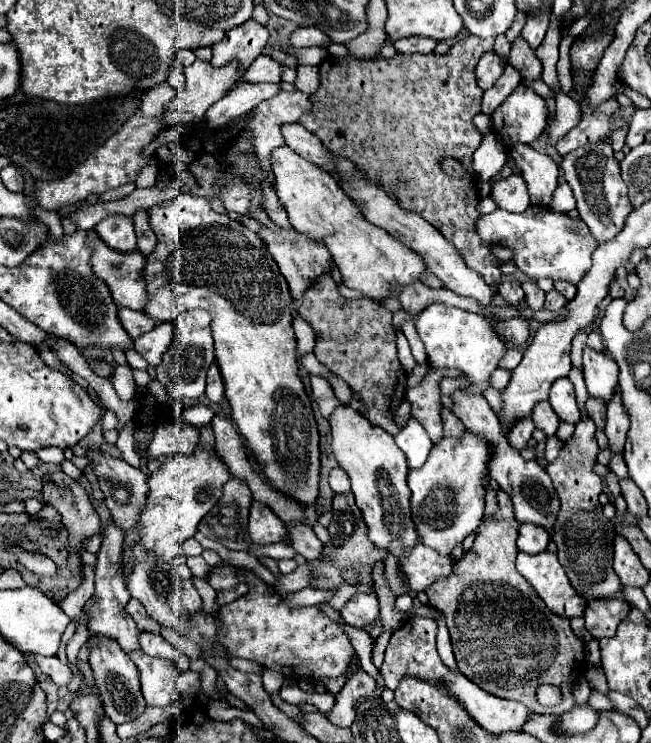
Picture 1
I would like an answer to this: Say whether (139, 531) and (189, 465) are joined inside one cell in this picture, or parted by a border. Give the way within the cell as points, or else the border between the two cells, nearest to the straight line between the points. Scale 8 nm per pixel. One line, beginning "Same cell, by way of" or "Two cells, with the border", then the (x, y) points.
Same cell, by way of (186, 503), (197, 474)

